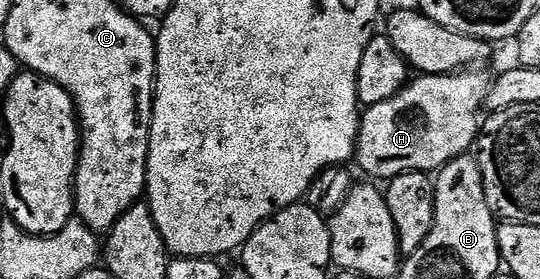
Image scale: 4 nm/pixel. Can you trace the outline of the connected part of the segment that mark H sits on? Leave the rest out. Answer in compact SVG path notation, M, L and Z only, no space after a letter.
M473 67L467 71L439 73L433 77L420 75L409 80L408 84L390 99L367 106L360 119L360 134L356 140L354 154L355 164L360 164L361 171L369 173L372 177L391 179L403 173L431 174L433 171L439 171L455 157L465 156L471 150L468 148L477 144L482 133L480 112L485 112L486 109L490 77L480 72L484 71Z

